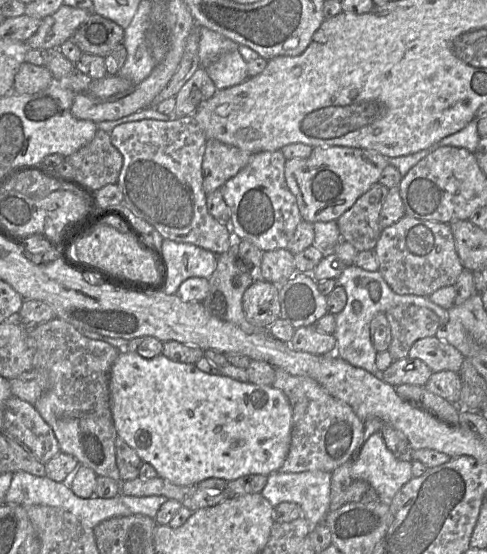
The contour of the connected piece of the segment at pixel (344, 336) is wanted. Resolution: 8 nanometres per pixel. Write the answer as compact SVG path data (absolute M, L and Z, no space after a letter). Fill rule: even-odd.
M350 264L336 281L337 284L346 290L347 303L344 309L335 315L336 328L333 333L337 340L335 354L352 366L362 368L381 380L382 372L376 366L376 355L378 352L372 344L370 335L370 323L376 314L385 313L388 309L397 305L417 305L435 312L441 324L448 322L446 313L440 306L433 303L429 298L426 298L426 296L395 293L379 271L367 271L355 264ZM370 298L372 298L372 301Z

